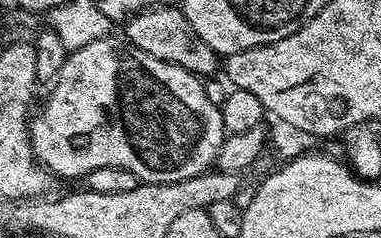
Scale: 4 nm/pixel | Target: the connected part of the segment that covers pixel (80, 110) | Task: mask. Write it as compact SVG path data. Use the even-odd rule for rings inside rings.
M95 42L86 44L79 50L68 52L65 59L65 67L61 67L61 75L50 86L51 94L47 102L39 109L39 114L32 116L29 121L29 132L31 135L31 150L35 158L48 173L59 177L79 177L85 179L88 175L97 171L98 168L113 168L113 143L115 151L119 151L121 161L133 161L135 153L131 153L130 145L123 139L113 141L113 121L107 117L107 105L115 105L115 53L107 49L107 45L96 45Z

